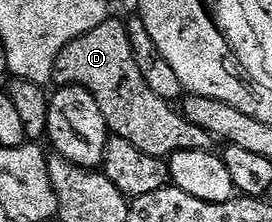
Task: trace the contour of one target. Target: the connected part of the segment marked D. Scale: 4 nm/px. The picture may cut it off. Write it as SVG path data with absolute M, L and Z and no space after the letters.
M117 16L107 18L104 24L92 28L92 32L72 40L72 44L68 44L64 52L56 56L53 85L82 86L93 96L96 104L100 104L100 112L104 112L104 120L111 135L128 140L128 144L136 144L136 148L140 148L140 152L148 152L148 156L169 159L178 152L211 149L211 134L204 132L204 128L196 128L196 124L189 122L171 103L160 100L160 96L156 96L156 92L148 88L148 80L144 80L144 72L140 72L140 64L134 55L126 22Z

